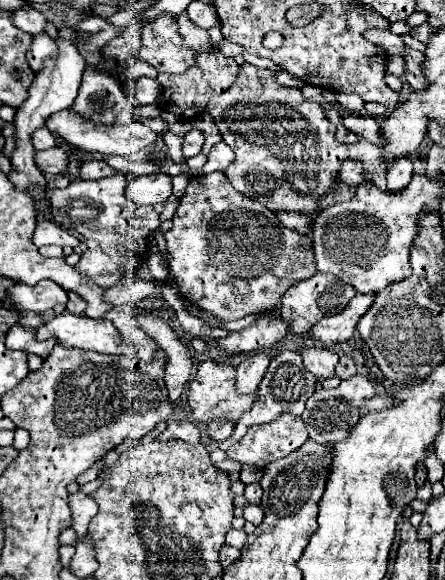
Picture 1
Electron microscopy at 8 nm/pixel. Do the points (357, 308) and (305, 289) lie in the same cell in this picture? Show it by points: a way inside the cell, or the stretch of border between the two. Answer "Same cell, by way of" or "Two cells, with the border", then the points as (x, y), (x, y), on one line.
Two cells, with the border (310, 333), (316, 322), (342, 312), (357, 293)

